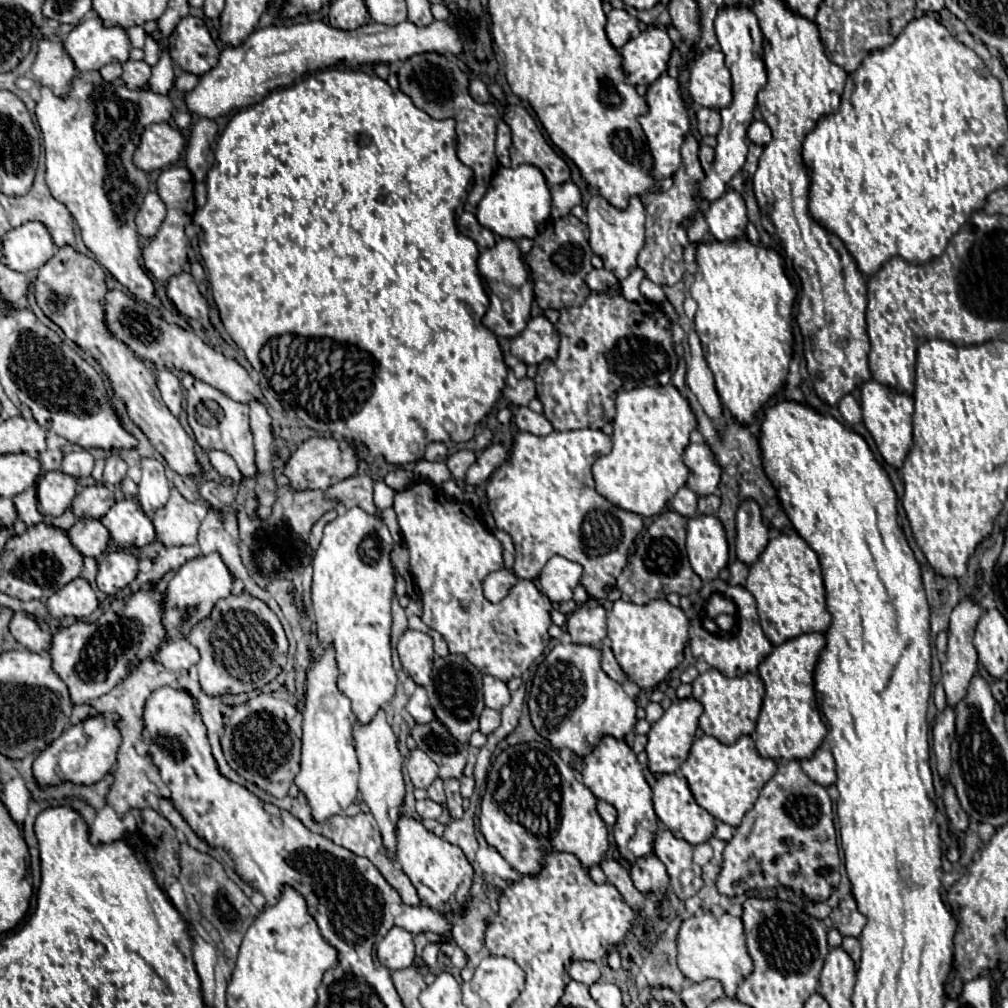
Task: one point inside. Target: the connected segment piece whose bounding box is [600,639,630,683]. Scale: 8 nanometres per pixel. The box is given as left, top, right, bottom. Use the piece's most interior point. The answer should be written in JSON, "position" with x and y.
{"position":[609,664]}

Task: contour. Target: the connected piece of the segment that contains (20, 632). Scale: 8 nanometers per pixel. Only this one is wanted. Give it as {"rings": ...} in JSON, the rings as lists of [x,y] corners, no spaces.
{"rings":[[[24,611],[14,613],[10,621],[10,633],[20,645],[24,645],[34,653],[48,651],[52,643],[50,627],[42,623],[42,619],[34,619],[34,615],[26,615]]]}

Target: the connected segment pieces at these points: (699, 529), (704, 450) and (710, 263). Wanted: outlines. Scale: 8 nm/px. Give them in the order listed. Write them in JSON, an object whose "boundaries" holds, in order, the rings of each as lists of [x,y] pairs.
{"boundaries":[[[[714,515],[688,517],[686,551],[692,569],[702,577],[702,581],[718,577],[720,569],[728,563],[728,541],[720,519]]],[[[690,443],[684,449],[684,463],[690,469],[688,485],[698,495],[710,495],[720,483],[720,465],[714,459],[708,443]]],[[[746,237],[730,241],[710,241],[698,243],[696,247],[696,273],[690,285],[690,295],[698,303],[694,317],[696,333],[700,335],[704,357],[714,373],[716,389],[722,399],[724,409],[728,409],[736,421],[748,423],[752,415],[782,389],[788,363],[792,355],[792,303],[795,302],[796,289],[784,273],[782,257],[760,243],[752,243]]]]}

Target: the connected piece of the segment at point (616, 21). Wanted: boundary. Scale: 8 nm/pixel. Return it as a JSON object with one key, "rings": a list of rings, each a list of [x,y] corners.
{"rings":[[[612,9],[608,13],[608,23],[606,23],[606,35],[610,43],[620,49],[628,39],[636,37],[640,33],[638,29],[638,19],[632,17],[624,9]]]}

